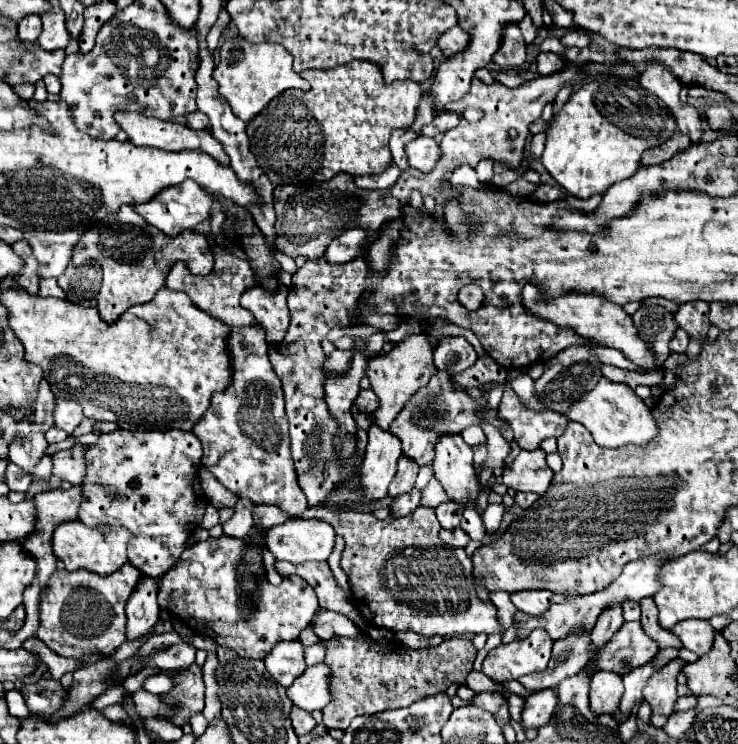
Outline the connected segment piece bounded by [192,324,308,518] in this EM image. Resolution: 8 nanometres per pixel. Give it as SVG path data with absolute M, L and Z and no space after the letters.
M260 324L230 328L228 350L232 380L224 390L212 394L208 410L192 430L204 448L202 466L238 498L250 498L254 504L272 504L290 518L300 518L308 506L306 496L298 490L290 458L284 394L268 360L266 330Z

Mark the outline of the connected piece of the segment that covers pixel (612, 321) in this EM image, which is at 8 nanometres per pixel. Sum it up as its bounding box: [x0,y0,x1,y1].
[522,284,656,370]

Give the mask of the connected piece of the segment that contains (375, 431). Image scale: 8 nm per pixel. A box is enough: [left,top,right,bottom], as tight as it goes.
[360,424,402,500]

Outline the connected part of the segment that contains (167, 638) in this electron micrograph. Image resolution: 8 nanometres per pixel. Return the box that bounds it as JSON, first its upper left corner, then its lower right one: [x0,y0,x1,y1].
[136,632,182,654]

